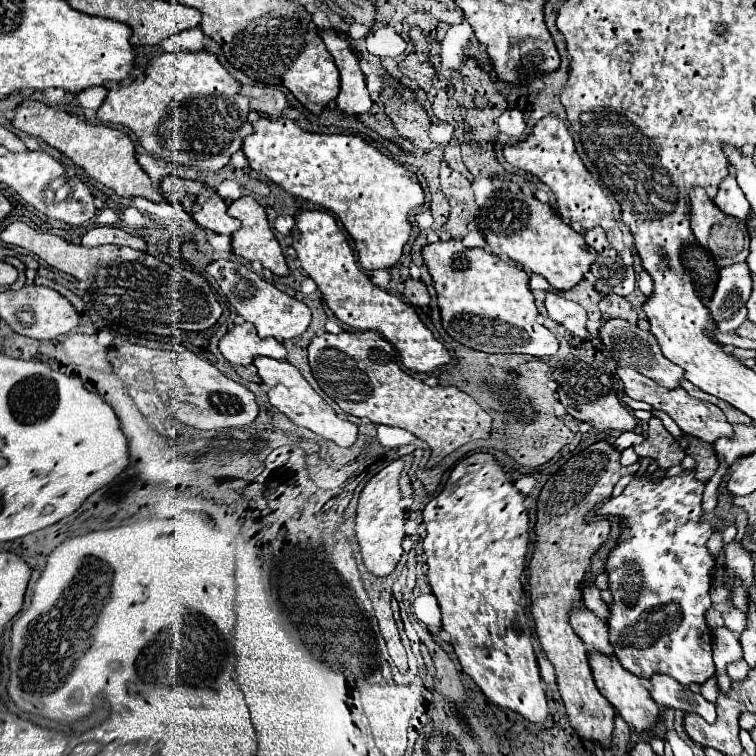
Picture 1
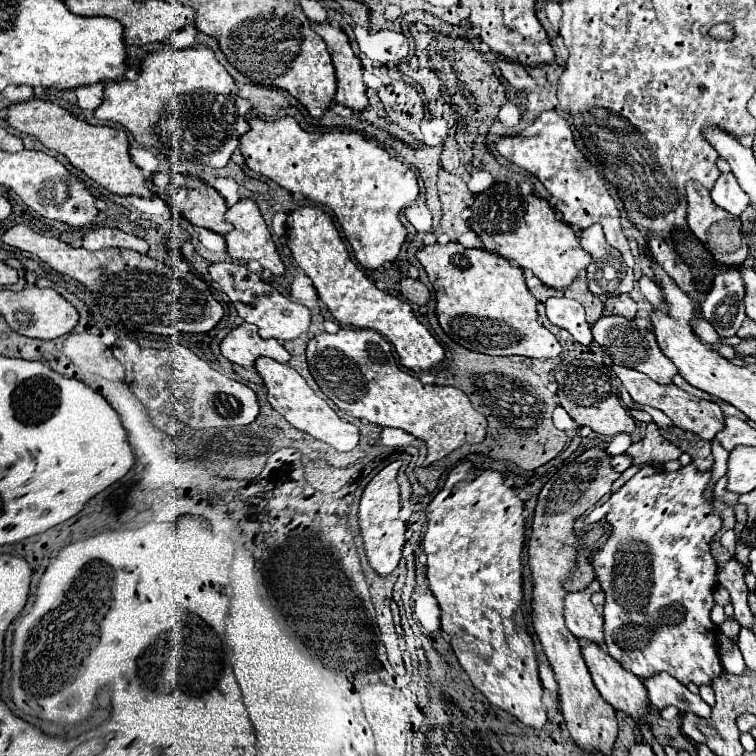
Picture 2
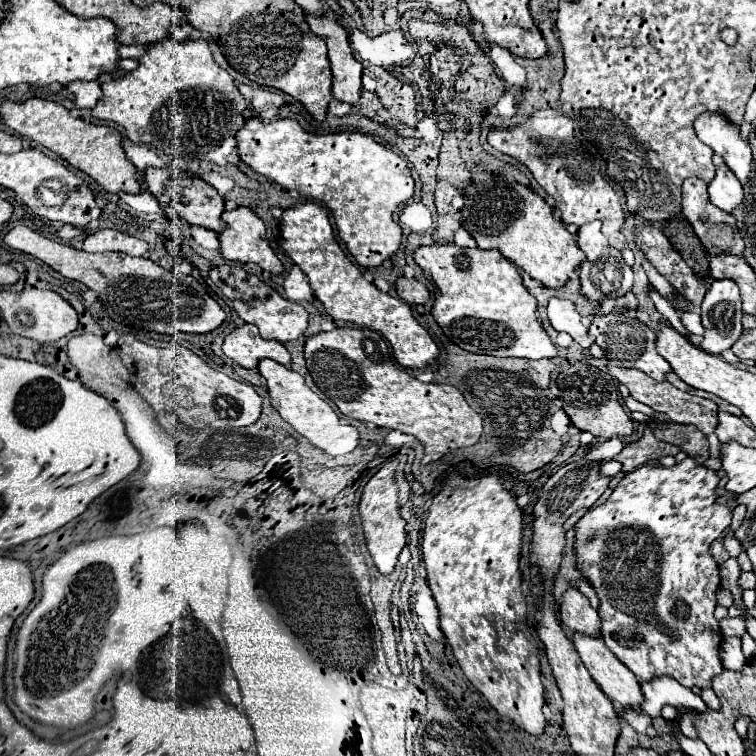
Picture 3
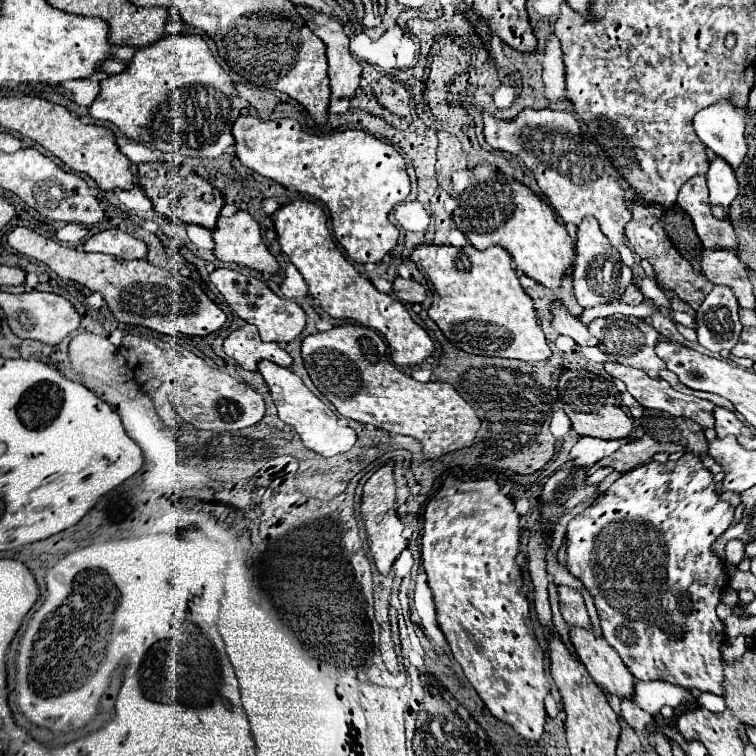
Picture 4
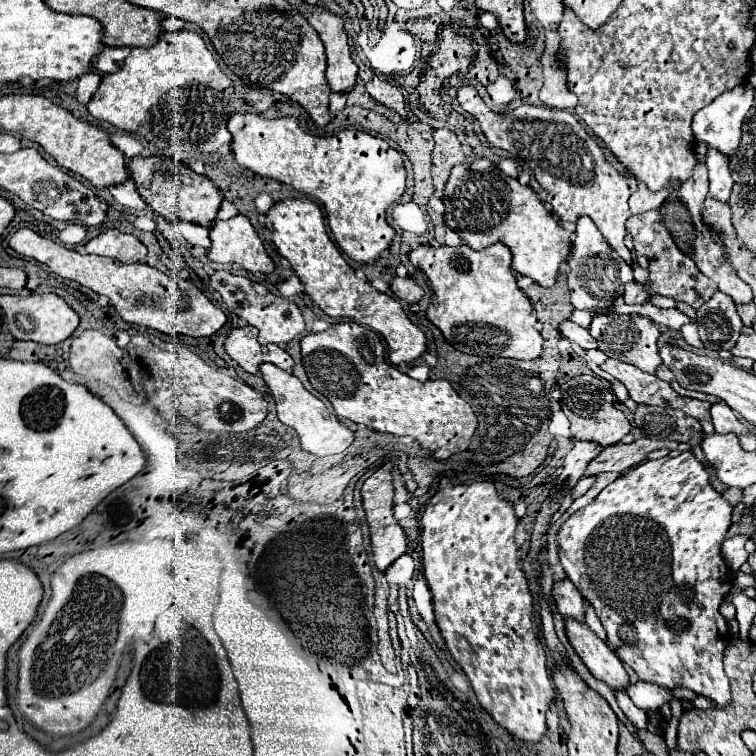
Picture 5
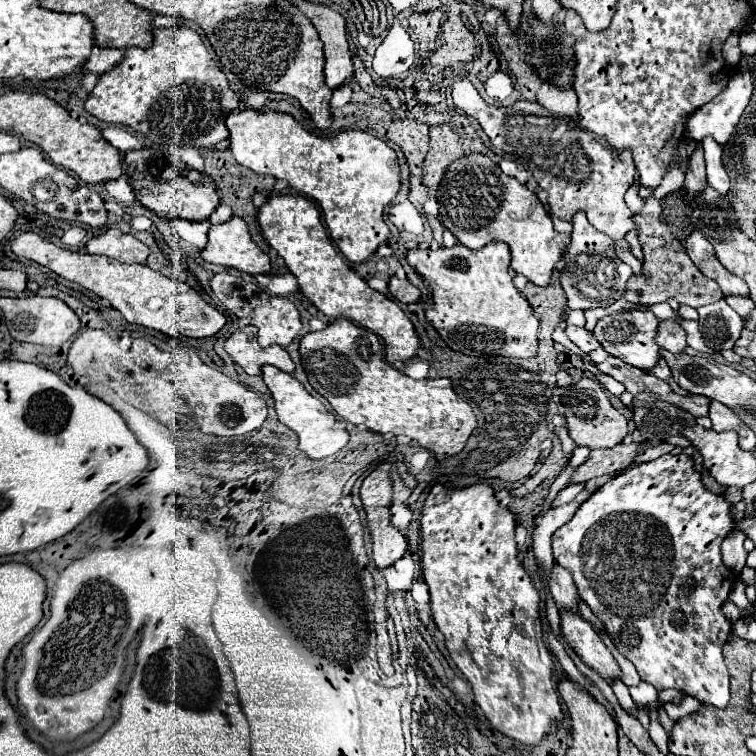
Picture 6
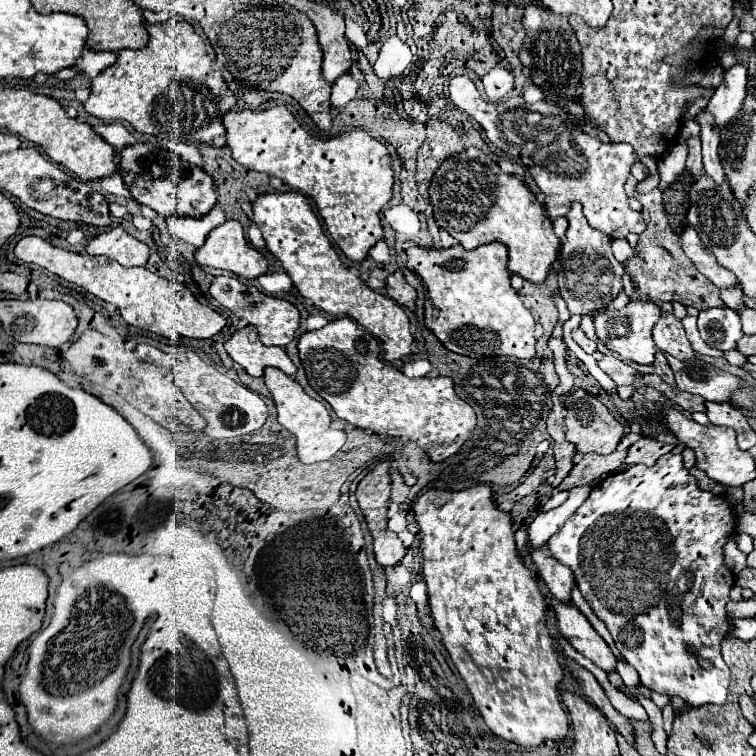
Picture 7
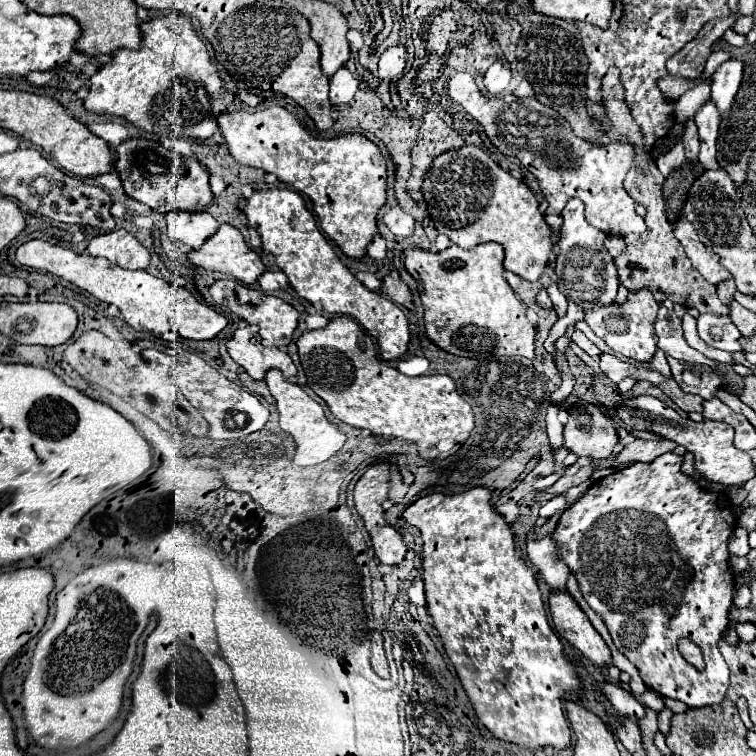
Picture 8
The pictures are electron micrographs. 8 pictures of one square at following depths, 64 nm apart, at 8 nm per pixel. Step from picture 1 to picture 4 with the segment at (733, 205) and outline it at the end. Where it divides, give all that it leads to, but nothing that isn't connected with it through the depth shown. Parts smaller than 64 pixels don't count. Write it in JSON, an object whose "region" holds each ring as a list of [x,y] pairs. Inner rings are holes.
{"region":[[[712,160],[708,170],[708,188],[710,188],[710,204],[718,204],[730,208],[734,198],[738,196],[738,180],[734,176],[732,166],[726,160]]]}

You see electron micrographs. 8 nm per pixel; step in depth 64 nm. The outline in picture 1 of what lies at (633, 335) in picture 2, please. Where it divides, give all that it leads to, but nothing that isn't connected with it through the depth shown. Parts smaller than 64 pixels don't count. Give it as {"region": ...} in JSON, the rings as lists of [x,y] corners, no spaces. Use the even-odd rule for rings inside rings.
{"region":[[[610,320],[600,328],[600,336],[602,336],[604,346],[610,350],[610,354],[614,356],[614,360],[620,366],[634,368],[636,372],[652,378],[654,382],[658,382],[664,388],[678,388],[680,380],[684,380],[684,368],[680,368],[674,362],[670,362],[668,358],[664,358],[656,338],[650,332],[644,332],[638,326],[628,324],[626,320]]]}

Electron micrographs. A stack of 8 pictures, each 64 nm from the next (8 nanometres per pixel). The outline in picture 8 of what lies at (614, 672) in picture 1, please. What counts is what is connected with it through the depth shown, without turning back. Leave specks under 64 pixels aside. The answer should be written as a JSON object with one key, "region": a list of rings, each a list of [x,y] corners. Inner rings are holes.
{"region":[[[558,592],[550,596],[550,612],[556,630],[564,640],[578,648],[596,666],[606,668],[612,664],[610,648],[568,592]]]}

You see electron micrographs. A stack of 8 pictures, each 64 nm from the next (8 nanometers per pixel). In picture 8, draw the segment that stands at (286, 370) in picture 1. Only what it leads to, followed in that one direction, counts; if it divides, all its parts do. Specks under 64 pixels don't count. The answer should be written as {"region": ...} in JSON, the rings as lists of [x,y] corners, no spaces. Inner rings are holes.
{"region":[[[268,370],[264,380],[270,388],[270,394],[276,400],[278,414],[280,414],[280,428],[284,432],[292,434],[292,438],[296,442],[294,464],[298,464],[298,466],[320,464],[320,462],[328,460],[330,456],[334,456],[344,446],[344,442],[346,442],[344,432],[340,432],[338,428],[332,426],[332,422],[324,414],[324,408],[316,400],[312,400],[298,384],[286,380],[280,370]]]}

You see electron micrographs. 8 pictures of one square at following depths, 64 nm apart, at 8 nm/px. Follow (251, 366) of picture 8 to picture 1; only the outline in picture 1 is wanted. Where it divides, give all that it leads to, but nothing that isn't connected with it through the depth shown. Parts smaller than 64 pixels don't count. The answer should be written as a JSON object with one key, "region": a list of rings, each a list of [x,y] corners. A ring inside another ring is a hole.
{"region":[[[244,322],[234,326],[234,330],[226,332],[220,340],[222,356],[232,364],[248,366],[252,364],[254,356],[270,356],[276,360],[286,358],[286,348],[276,338],[260,338],[256,334],[254,324]]]}

